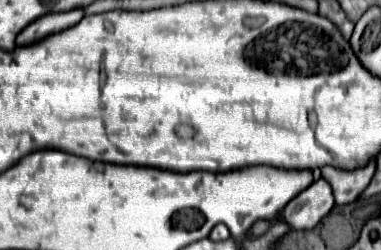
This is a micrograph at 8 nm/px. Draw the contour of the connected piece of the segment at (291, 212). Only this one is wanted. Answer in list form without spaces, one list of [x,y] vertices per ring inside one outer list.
[[[320,177],[310,187],[306,187],[302,193],[298,193],[280,213],[282,221],[290,229],[312,229],[320,223],[322,217],[330,213],[334,207],[334,193],[330,189],[330,183]]]

